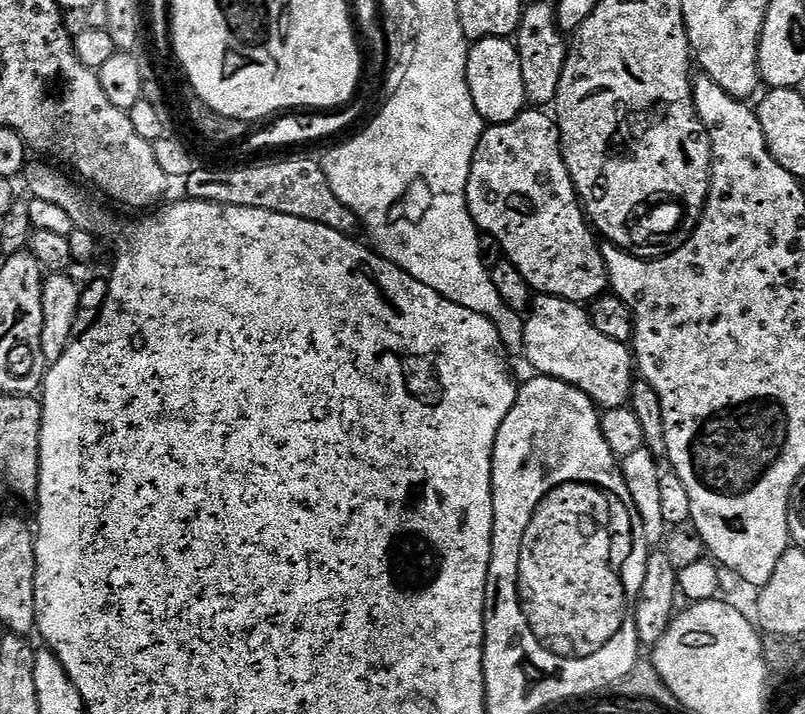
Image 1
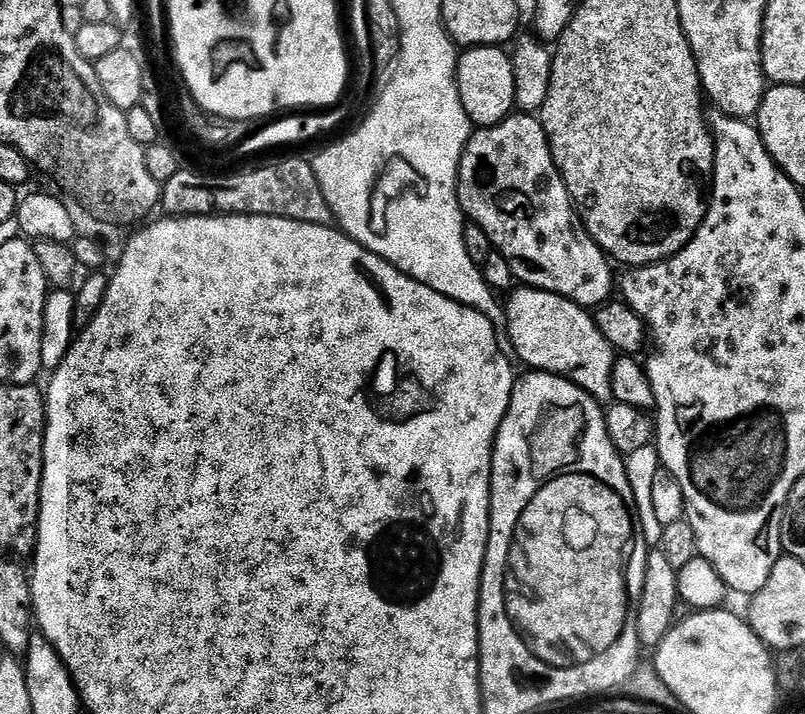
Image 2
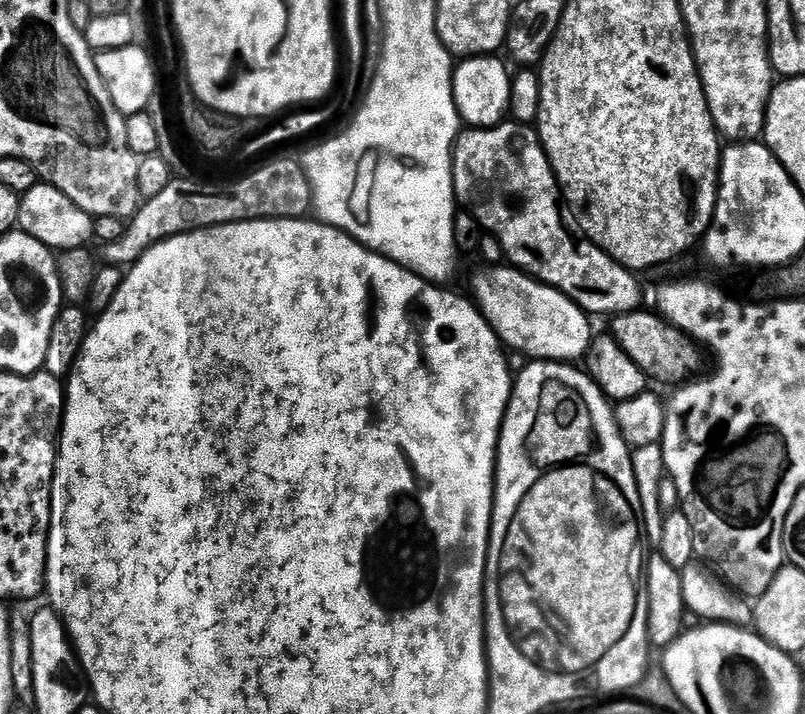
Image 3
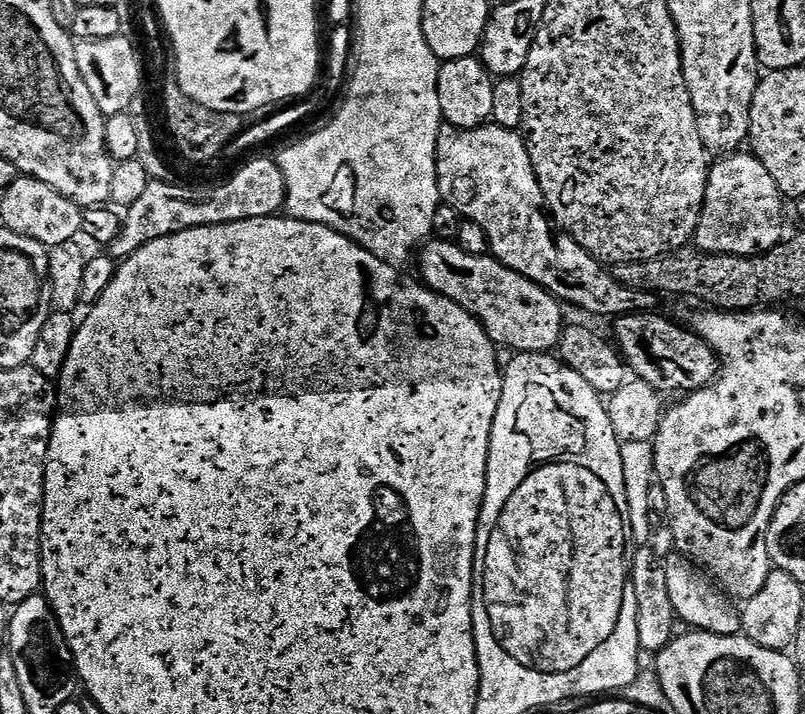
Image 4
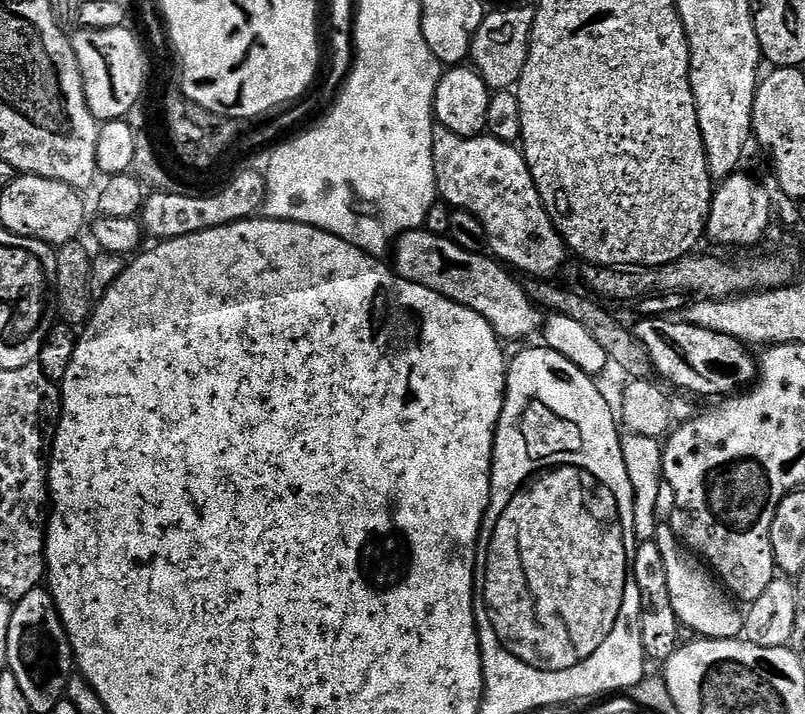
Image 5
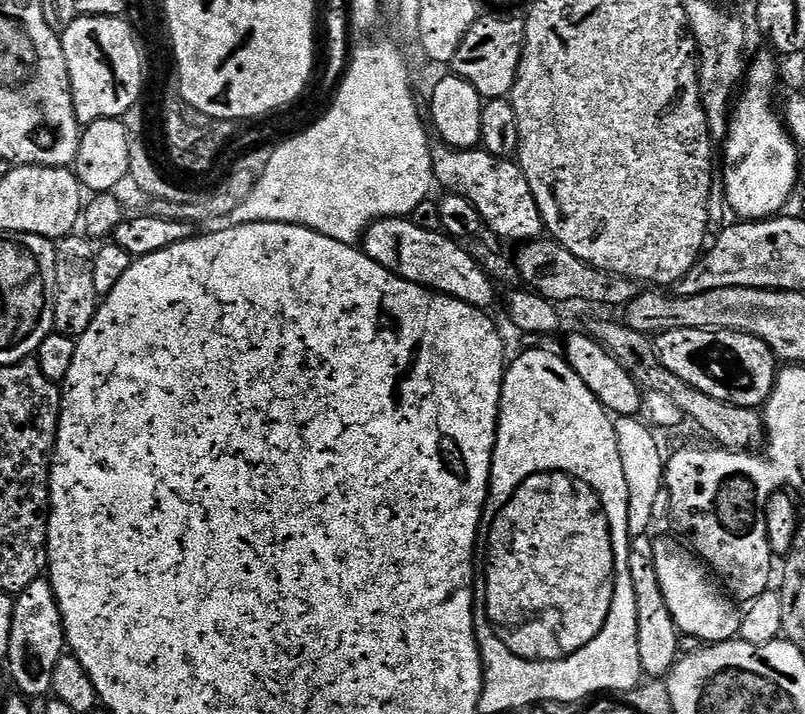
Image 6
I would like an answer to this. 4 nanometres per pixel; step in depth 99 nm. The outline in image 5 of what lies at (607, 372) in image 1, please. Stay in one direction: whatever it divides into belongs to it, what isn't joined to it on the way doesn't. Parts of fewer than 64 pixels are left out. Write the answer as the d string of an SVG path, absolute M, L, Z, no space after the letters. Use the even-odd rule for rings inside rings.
M428 231L407 232L396 241L394 271L397 276L418 286L426 286L482 314L482 318L490 322L501 341L524 340L527 336L532 336L535 332L537 335L541 331L541 309L526 295L523 283L519 279L516 281L517 277L507 267L480 252L464 249L447 235L439 236L436 232Z

